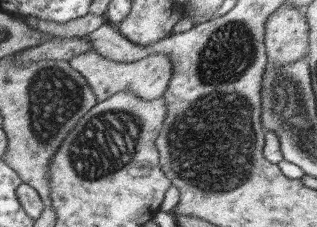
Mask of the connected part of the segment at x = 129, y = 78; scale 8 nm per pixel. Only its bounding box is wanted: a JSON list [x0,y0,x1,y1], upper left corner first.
[68,49,173,102]

